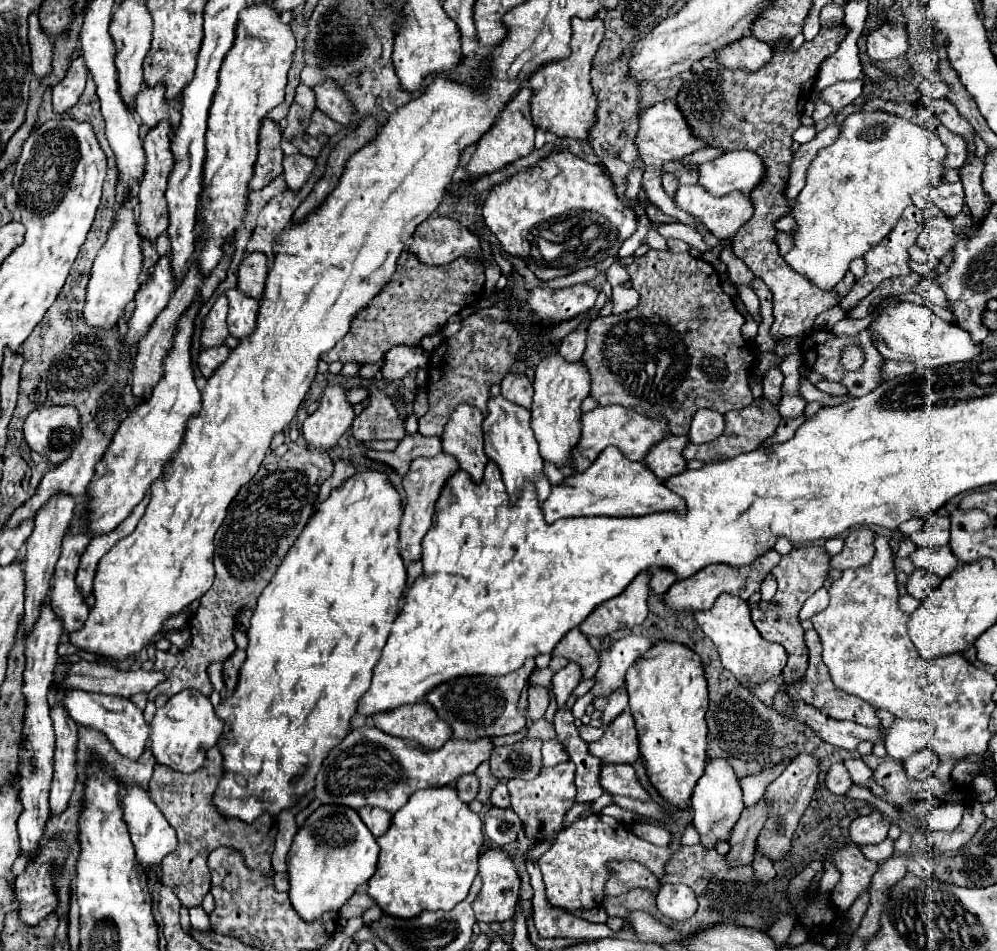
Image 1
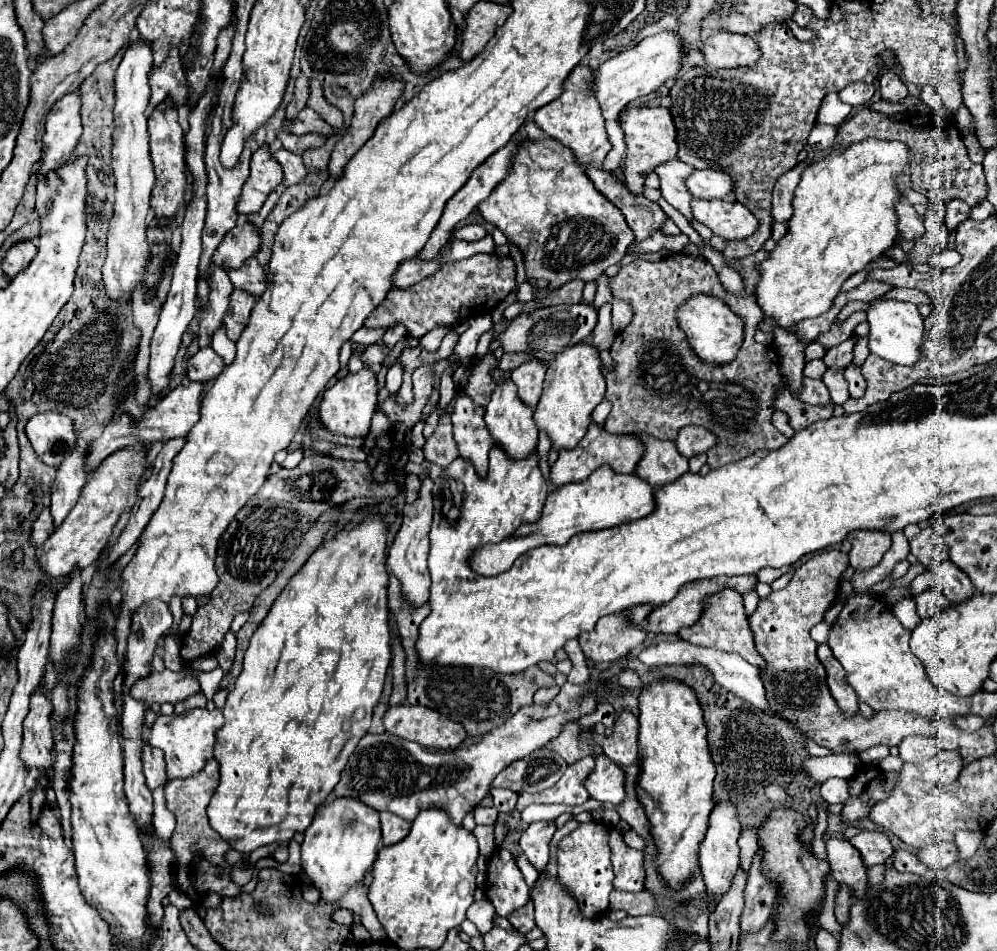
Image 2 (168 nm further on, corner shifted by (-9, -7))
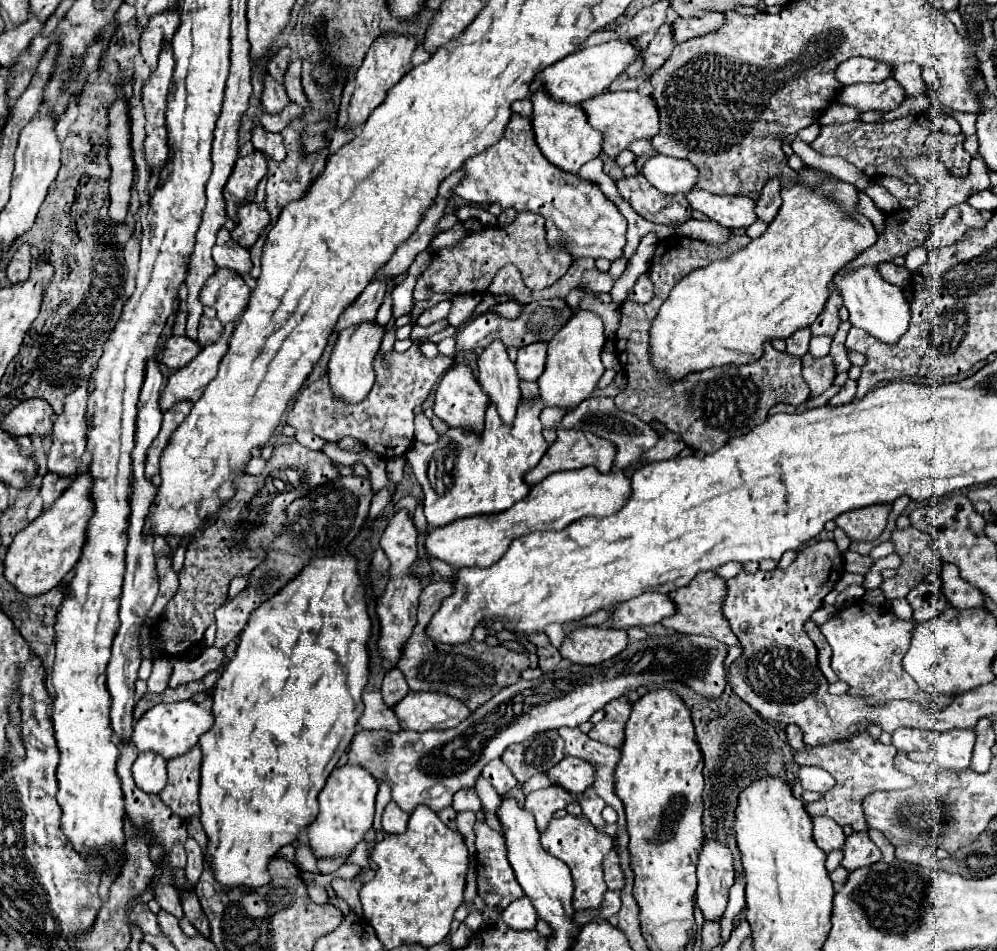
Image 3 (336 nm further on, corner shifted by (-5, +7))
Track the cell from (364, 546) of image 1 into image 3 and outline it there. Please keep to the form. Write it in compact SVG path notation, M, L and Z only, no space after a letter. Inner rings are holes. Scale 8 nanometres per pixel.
M345 552L339 556L327 556L319 560L311 560L283 592L277 592L267 600L267 604L261 604L255 612L251 612L247 628L241 634L241 642L235 650L235 658L225 666L223 674L217 678L213 688L213 716L215 724L209 732L205 732L199 740L199 746L203 750L203 764L201 764L201 790L199 790L199 806L201 806L201 824L209 836L207 846L207 858L211 860L211 868L215 878L225 888L243 888L243 890L255 890L269 882L267 874L267 862L269 858L285 844L295 842L299 832L313 822L317 814L317 796L323 790L329 774L335 770L339 758L349 748L355 726L359 716L363 714L363 688L369 682L369 638L371 638L371 618L367 612L367 584L363 584L359 572L357 572L357 556Z

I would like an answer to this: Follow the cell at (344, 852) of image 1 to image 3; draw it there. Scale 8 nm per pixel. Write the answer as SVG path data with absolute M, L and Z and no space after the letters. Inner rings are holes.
M345 764L335 768L319 794L319 814L307 826L309 846L315 858L337 858L349 856L353 848L363 840L363 836L373 826L375 816L375 796L377 796L377 782L373 776L353 764Z

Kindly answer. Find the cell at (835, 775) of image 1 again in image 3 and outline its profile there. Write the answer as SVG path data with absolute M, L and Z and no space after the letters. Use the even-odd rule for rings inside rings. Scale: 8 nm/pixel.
M801 766L801 770L797 772L797 778L803 786L803 790L815 790L815 792L829 792L835 786L835 780L829 772L825 772L823 768L815 768L815 766Z

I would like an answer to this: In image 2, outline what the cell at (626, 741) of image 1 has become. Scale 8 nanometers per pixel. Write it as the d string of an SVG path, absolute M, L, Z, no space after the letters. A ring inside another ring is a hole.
M629 710L621 712L613 726L613 734L607 736L603 742L605 756L621 766L637 764L639 762L639 756L637 756L637 734L639 732L637 730L639 730L637 718Z

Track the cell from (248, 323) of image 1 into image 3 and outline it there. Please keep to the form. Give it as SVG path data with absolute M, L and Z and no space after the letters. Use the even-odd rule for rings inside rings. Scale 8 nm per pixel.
M219 268L203 286L201 302L203 306L215 308L221 324L237 322L241 312L247 308L249 286L243 276L231 272L229 268Z

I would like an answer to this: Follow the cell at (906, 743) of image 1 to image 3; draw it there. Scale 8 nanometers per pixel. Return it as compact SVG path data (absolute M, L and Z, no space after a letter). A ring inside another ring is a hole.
M897 728L893 732L893 746L903 752L913 752L913 750L927 750L925 742L925 730L915 730L915 728Z

